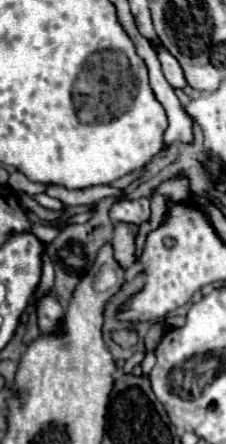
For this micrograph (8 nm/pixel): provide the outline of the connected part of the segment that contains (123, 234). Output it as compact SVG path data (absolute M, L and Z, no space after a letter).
M116 224L114 228L114 240L112 240L112 246L114 246L114 258L116 262L124 268L124 270L130 270L138 258L136 258L136 234L138 234L138 226L134 224Z

